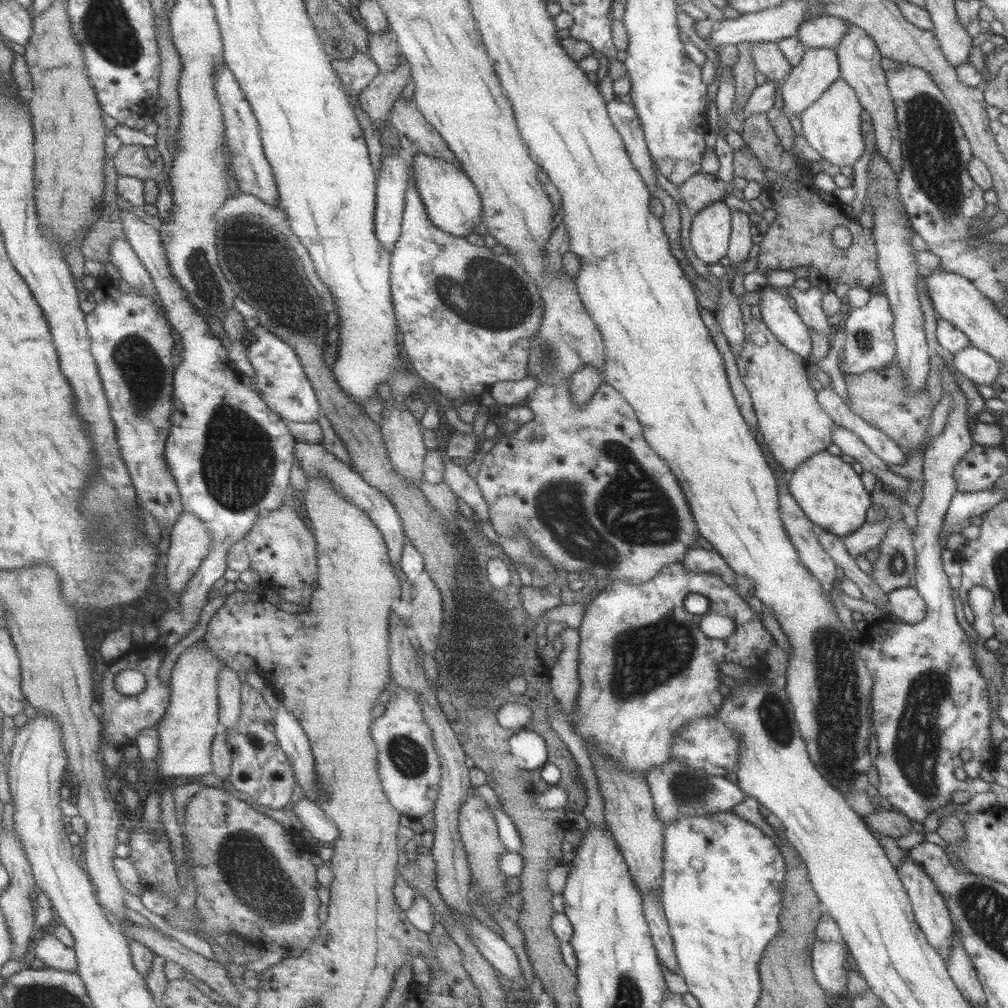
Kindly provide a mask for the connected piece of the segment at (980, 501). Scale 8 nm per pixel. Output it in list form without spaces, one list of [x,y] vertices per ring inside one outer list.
[[[989,488],[986,490],[979,490],[978,492],[956,491],[951,498],[945,514],[943,515],[943,528],[941,529],[941,534],[939,534],[941,544],[945,543],[945,531],[947,531],[949,527],[962,523],[964,520],[967,520],[967,518],[972,516],[980,516],[980,514],[988,513],[989,510],[993,509],[993,506],[1001,502],[1001,500],[1006,498],[1006,496],[1007,490],[1005,489],[995,489],[995,491],[993,491]]]

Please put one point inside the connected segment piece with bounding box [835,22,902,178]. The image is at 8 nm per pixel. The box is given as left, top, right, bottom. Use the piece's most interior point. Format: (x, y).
(858, 58)

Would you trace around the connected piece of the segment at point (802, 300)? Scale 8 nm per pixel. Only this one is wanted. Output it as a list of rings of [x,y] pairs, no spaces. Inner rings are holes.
[[[813,283],[807,290],[797,290],[793,285],[786,286],[788,297],[793,300],[797,316],[815,332],[821,333],[827,340],[831,340],[833,328],[827,323],[827,315],[822,309],[821,290],[817,283]]]

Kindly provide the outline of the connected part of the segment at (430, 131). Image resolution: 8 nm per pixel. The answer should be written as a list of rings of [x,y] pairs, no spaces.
[[[400,96],[394,104],[391,122],[399,134],[401,150],[406,156],[424,152],[454,162],[462,168],[443,135],[420,112],[415,98],[407,101]]]

